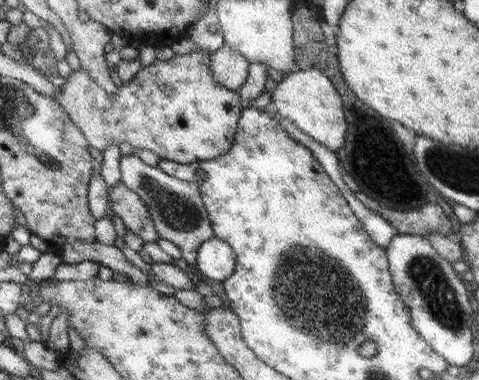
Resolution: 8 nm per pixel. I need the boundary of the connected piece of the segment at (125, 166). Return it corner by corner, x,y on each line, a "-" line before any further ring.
135,154
120,157
121,182
140,196
149,209
158,238
180,247
181,257
190,265
196,265
200,244
214,237
214,229
201,199
196,182
186,182
166,174
160,167
142,162

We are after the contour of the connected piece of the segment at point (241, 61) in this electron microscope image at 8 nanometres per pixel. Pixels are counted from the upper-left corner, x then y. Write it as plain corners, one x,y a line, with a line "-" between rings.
222,46
210,54
210,69
213,82
237,91
246,86
250,63
230,46

